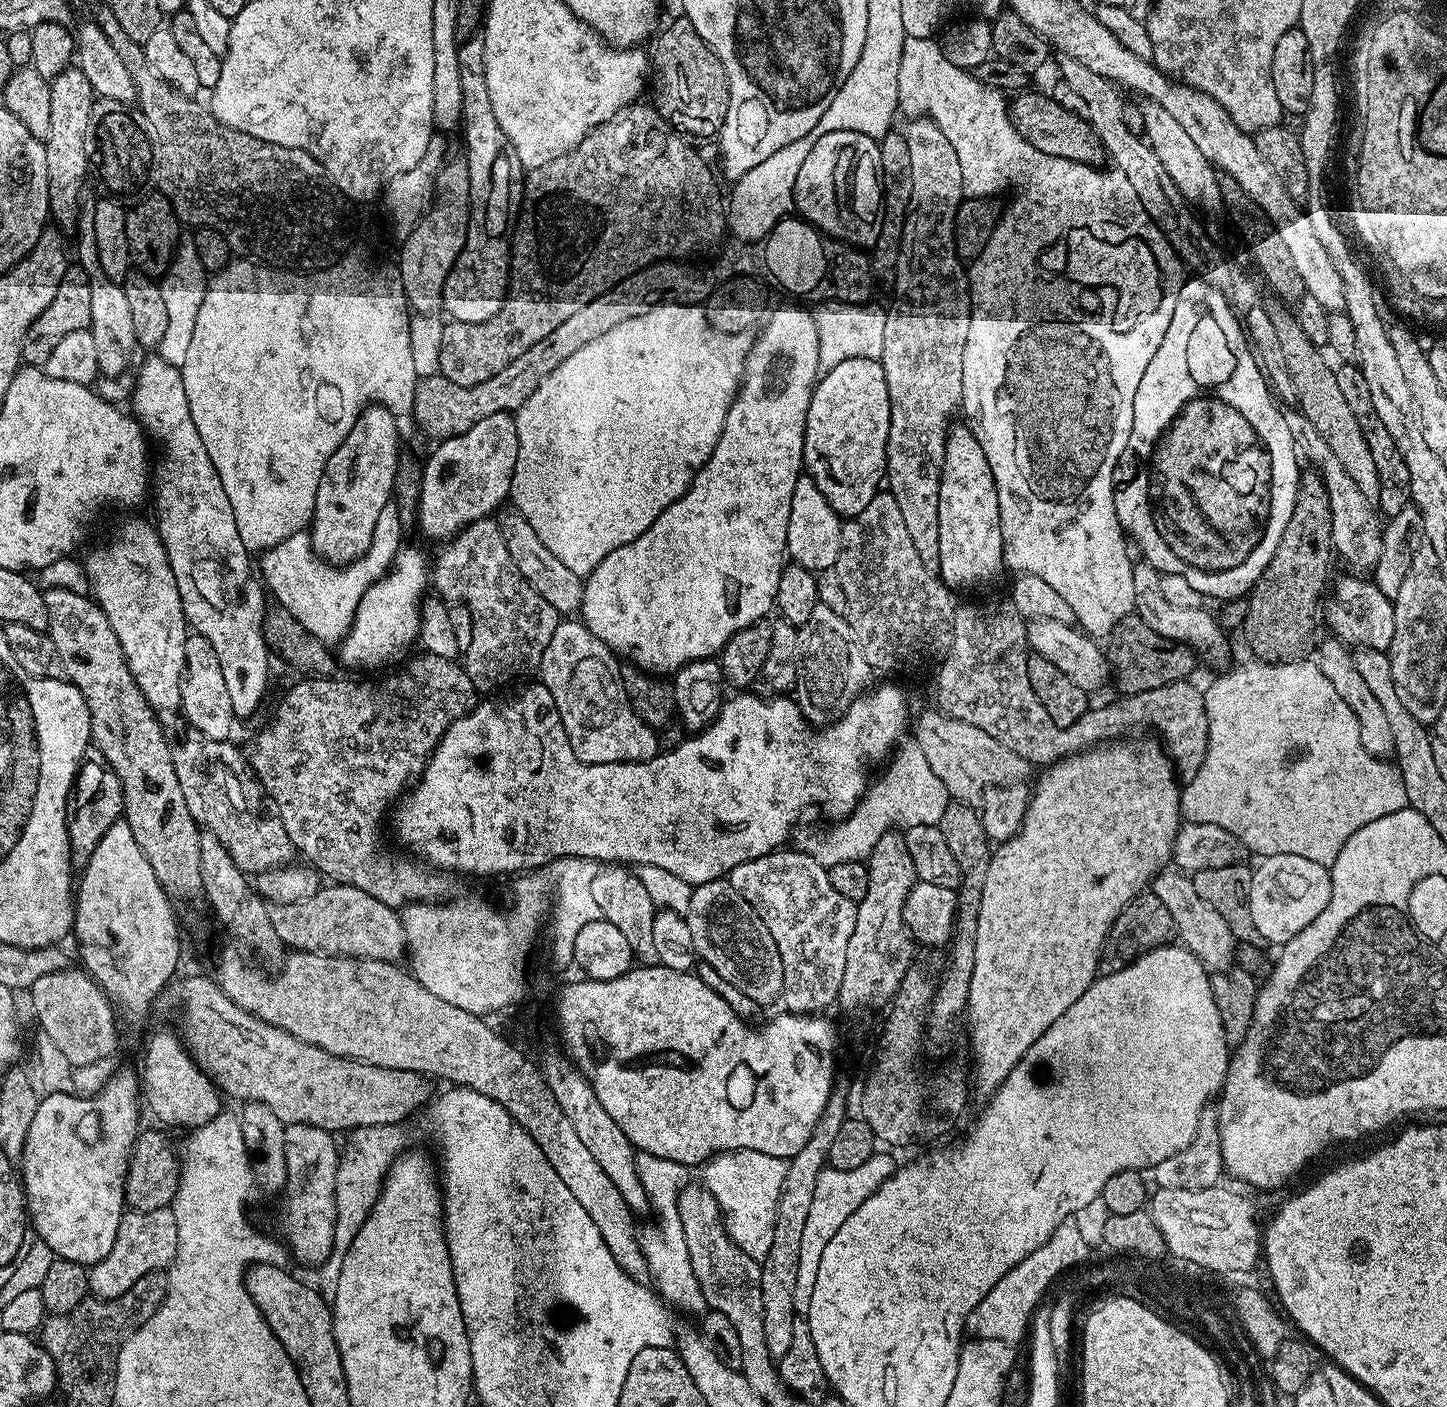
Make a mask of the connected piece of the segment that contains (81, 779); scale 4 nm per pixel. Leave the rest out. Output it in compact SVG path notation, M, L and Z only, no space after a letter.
M94 746L84 751L83 760L79 761L78 771L68 797L68 813L66 814L66 830L70 842L73 869L83 870L90 862L90 854L94 854L98 842L102 842L102 834L114 826L116 820L124 814L124 795L118 774L114 774L106 758Z

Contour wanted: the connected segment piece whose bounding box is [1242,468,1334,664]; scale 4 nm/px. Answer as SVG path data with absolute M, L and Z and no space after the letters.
M1313 468L1303 469L1294 511L1285 533L1278 542L1274 557L1253 585L1248 596L1250 600L1247 599L1245 605L1242 633L1255 659L1265 664L1289 664L1305 659L1311 648L1313 651L1318 640L1316 616L1318 620L1320 599L1327 587L1330 558L1334 554L1332 528L1329 495L1325 492L1320 473Z

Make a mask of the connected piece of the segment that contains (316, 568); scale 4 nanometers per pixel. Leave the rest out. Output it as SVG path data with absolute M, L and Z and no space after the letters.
M389 502L378 514L374 535L366 554L360 555L347 565L335 565L322 560L313 550L311 535L307 531L292 534L272 548L261 553L258 570L261 581L269 595L287 612L307 634L325 644L338 644L348 633L357 612L358 602L366 590L393 567L403 542L400 511L394 502Z

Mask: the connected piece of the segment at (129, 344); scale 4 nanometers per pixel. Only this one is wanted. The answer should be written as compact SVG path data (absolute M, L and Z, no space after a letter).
M84 202L80 205L80 219L78 221L78 237L80 236L80 245L76 252L80 255L78 260L79 267L86 270L88 281L90 282L90 322L92 337L94 338L94 347L99 375L120 376L129 371L128 363L132 360L132 355L138 352L138 345L134 338L134 326L130 315L130 306L128 305L126 294L124 293L123 283L111 280L102 270L98 262L98 246L94 238L94 210L95 203Z

